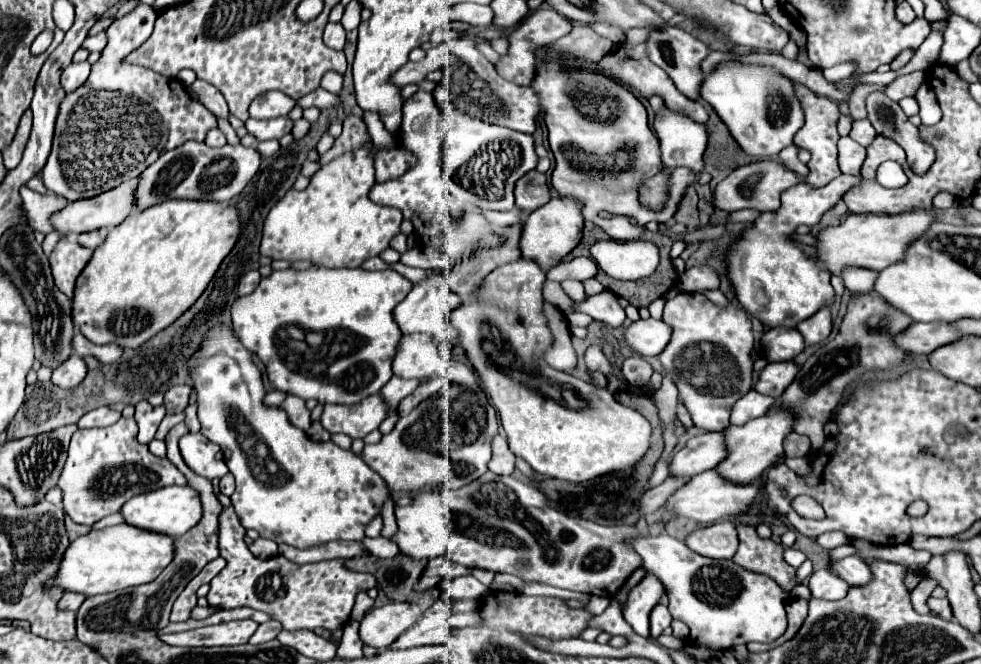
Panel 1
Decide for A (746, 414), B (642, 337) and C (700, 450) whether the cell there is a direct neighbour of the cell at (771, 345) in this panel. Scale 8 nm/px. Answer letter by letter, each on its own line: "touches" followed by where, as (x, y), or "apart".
A: apart
B: apart
C: apart

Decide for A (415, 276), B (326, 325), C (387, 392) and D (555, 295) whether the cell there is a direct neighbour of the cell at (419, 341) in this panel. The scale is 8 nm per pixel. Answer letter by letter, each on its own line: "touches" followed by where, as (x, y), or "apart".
A: apart
B: touches (395, 354)
C: touches (406, 378)
D: apart

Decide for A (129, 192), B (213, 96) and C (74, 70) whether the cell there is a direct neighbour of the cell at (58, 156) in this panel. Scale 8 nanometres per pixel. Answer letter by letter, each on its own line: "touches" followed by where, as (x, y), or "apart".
A: touches (104, 191)
B: touches (207, 109)
C: touches (83, 82)

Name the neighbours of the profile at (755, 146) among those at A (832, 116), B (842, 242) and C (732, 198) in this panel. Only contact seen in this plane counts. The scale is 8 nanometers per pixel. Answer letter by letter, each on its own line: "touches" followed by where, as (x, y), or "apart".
A: touches (802, 110)
B: apart
C: touches (765, 158)

